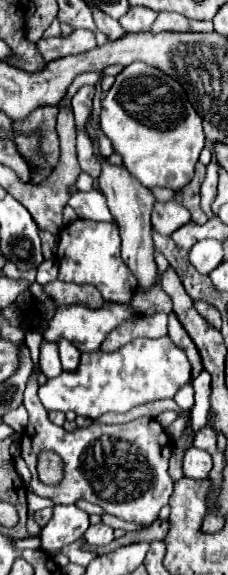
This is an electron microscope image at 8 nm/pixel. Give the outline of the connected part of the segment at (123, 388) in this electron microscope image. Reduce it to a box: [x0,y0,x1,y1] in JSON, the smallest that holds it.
[38,338,191,418]

